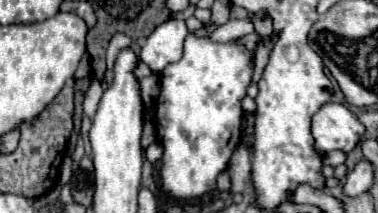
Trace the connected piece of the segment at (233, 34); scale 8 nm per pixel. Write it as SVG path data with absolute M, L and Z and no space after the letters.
M252 16L242 18L242 20L228 20L226 24L222 24L214 34L210 34L212 40L218 42L230 42L234 38L242 38L246 34L254 32L254 24L252 24Z

